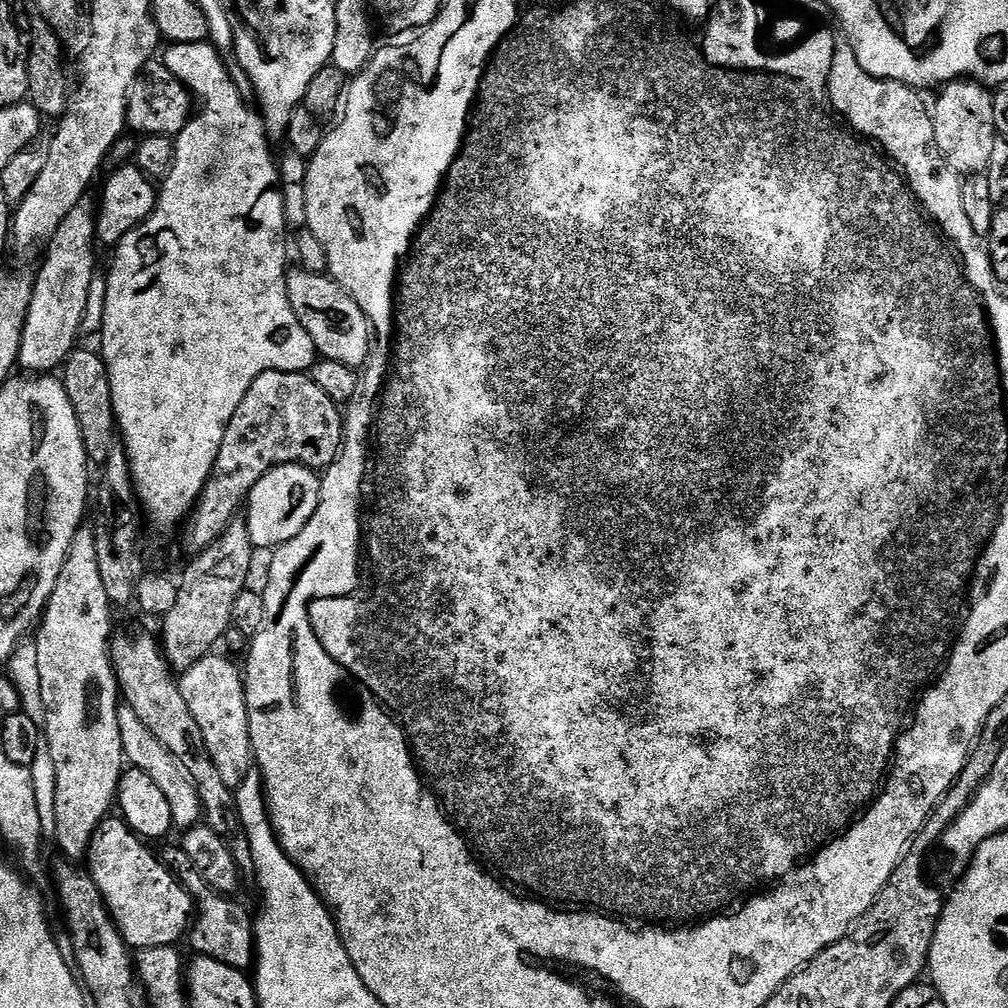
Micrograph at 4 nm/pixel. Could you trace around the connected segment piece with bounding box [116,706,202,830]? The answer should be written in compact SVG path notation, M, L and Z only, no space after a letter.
M120 706L117 707L116 714L127 763L133 768L142 770L142 774L150 774L151 780L158 785L158 790L166 794L166 802L170 802L172 823L177 829L195 828L201 823L202 813L200 799L196 793L196 787L192 785L191 778L182 770L182 766L174 756L154 738L154 734L150 734L150 730L142 726L142 721L138 718L138 714L134 714L134 710L130 710L127 706Z

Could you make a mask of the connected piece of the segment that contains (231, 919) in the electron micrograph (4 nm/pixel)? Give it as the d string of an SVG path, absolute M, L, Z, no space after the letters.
M183 847L159 849L160 861L172 871L176 881L190 894L194 909L194 919L186 933L186 941L197 956L214 958L214 962L222 962L222 966L234 966L241 970L253 967L256 959L256 930L254 916L251 916L238 901L227 895L216 892L194 870L190 858L186 858Z

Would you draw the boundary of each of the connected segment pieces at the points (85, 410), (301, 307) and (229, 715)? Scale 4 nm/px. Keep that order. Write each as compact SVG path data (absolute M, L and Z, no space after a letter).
M83 346L77 347L62 365L62 379L66 394L70 398L70 406L74 406L74 414L78 418L82 446L89 461L93 465L102 466L106 458L110 458L110 446L118 442L116 415L110 394L110 378L106 370L106 362L99 351L92 349L91 352Z
M297 270L289 271L287 277L290 306L294 314L298 314L302 330L310 334L317 353L325 360L342 362L348 368L363 369L374 346L374 334L358 302L354 302L344 287L327 274Z
M209 654L194 662L194 666L182 673L178 683L186 706L190 706L190 714L194 714L194 722L198 722L198 730L202 730L202 742L206 742L206 750L210 750L214 767L222 782L234 790L254 768L244 678L237 665L235 668L226 657L216 655Z

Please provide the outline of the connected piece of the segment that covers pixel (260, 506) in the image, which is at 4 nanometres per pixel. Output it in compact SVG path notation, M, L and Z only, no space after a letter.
M283 464L272 468L248 492L246 523L253 549L275 550L290 542L314 518L314 510L320 505L321 477L313 469L301 464Z

